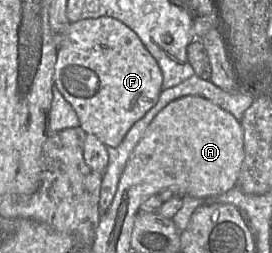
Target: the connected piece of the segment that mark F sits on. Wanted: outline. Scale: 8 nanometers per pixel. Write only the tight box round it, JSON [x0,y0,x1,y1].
[54,16,163,147]

